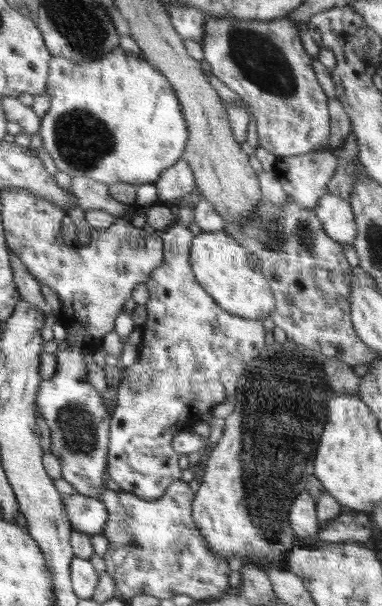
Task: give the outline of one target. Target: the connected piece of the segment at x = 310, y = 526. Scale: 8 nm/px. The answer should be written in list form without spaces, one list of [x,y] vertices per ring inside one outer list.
[[[302,491],[294,499],[290,507],[289,520],[295,536],[301,536],[302,538],[316,537],[319,527],[316,501],[308,491]]]

